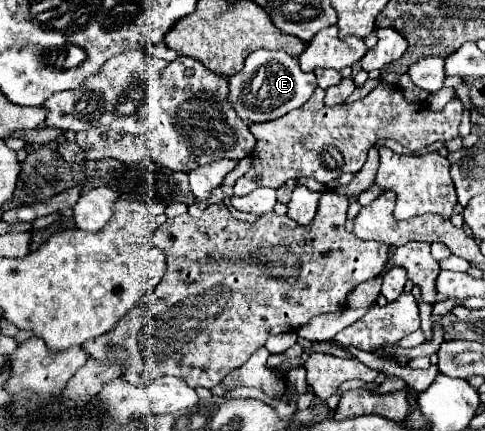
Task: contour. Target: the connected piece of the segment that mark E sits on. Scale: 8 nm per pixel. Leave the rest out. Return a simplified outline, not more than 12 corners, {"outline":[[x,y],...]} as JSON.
{"outline":[[258,49],[230,77],[250,123],[274,121],[314,93],[296,57]]}

